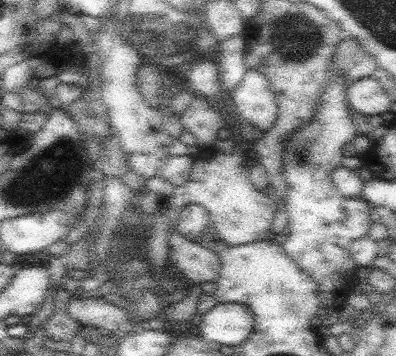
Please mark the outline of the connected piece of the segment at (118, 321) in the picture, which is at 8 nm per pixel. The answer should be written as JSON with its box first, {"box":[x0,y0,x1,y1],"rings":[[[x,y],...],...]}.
{"box":[67,290,135,336],"rings":[[[80,290],[72,293],[73,298],[67,305],[67,314],[75,318],[80,326],[104,328],[121,336],[131,333],[135,321],[129,319],[127,310],[107,302],[102,297],[82,294]]]}

